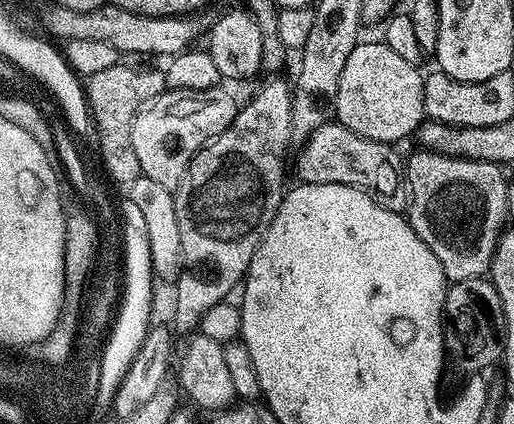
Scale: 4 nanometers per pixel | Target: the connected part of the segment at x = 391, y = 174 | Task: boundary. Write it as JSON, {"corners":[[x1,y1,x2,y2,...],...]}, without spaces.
{"corners":[[337,120,327,122,301,147,298,158,298,174,303,183,344,182,351,186,365,188,383,199,394,198,404,190,404,158,398,155,389,142,375,142,369,148,368,139,344,128]]}

